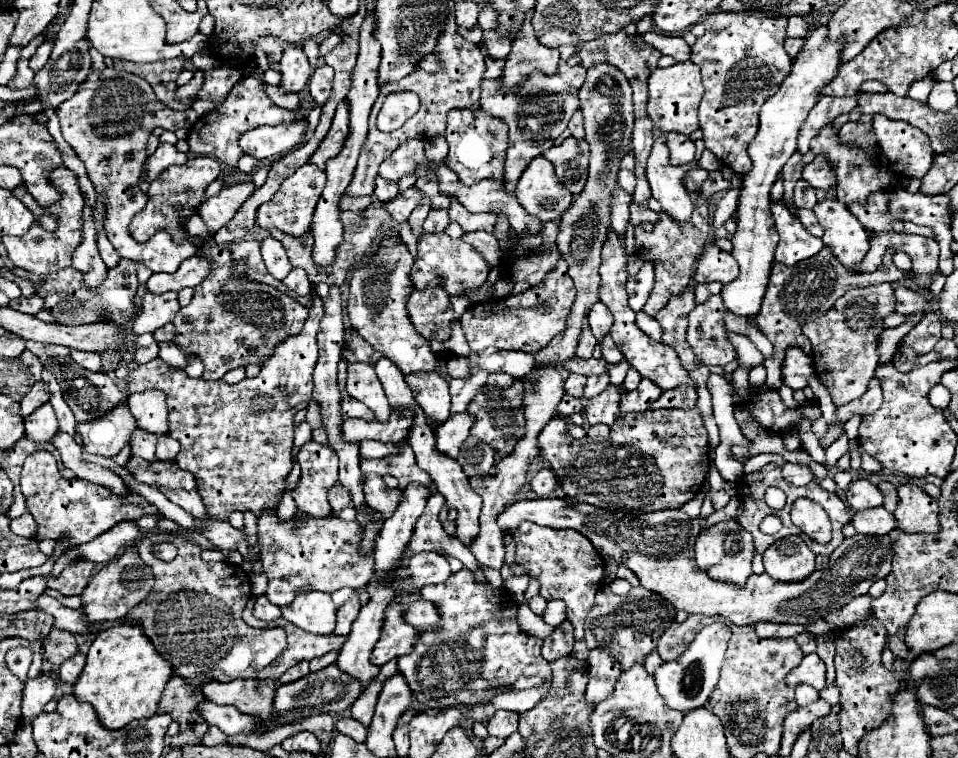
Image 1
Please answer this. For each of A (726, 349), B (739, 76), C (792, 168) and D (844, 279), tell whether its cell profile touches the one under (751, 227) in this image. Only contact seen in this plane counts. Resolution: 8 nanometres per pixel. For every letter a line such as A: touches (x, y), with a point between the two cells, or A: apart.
A: touches (724, 302)
B: touches (759, 118)
C: touches (786, 162)
D: touches (766, 287)

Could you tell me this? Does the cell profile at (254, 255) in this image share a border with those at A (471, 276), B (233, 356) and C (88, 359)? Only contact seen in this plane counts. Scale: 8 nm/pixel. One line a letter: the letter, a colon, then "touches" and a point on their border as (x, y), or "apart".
A: apart
B: touches (254, 280)
C: apart

